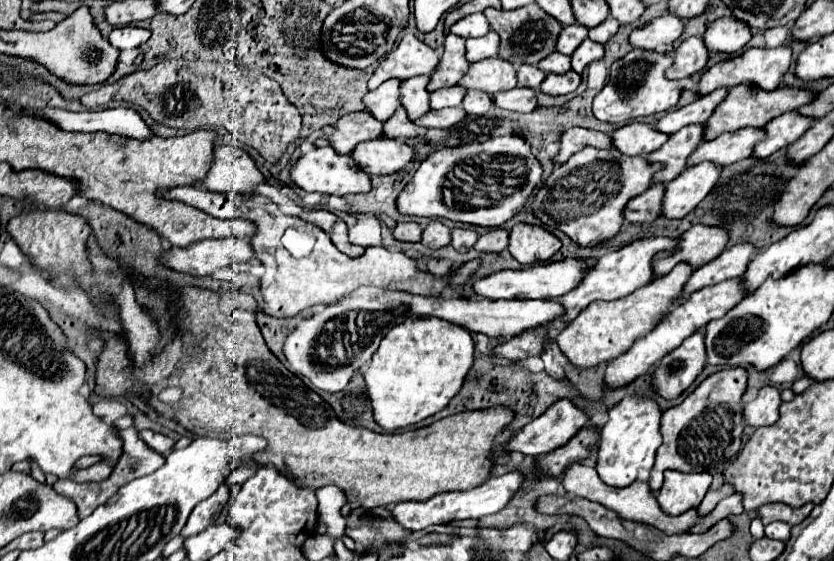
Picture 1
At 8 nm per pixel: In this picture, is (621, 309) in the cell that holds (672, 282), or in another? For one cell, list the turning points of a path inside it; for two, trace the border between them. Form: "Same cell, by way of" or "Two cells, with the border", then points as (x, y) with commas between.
Same cell, by way of (646, 295)

